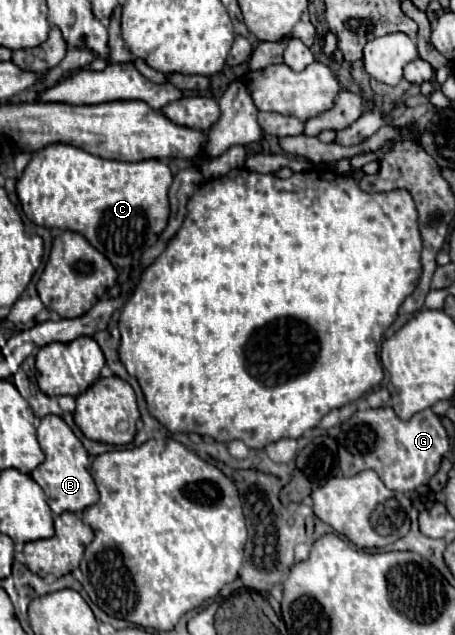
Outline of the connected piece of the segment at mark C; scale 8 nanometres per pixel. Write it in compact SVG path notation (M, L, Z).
M54 143L32 155L30 163L26 165L22 177L16 183L16 191L22 203L22 211L30 221L44 227L80 231L104 257L110 259L114 267L130 269L140 263L142 253L158 241L158 235L168 225L170 183L172 183L172 173L168 165L162 161L156 161L156 159L138 161L138 163L110 161L110 159L90 155L72 145Z

